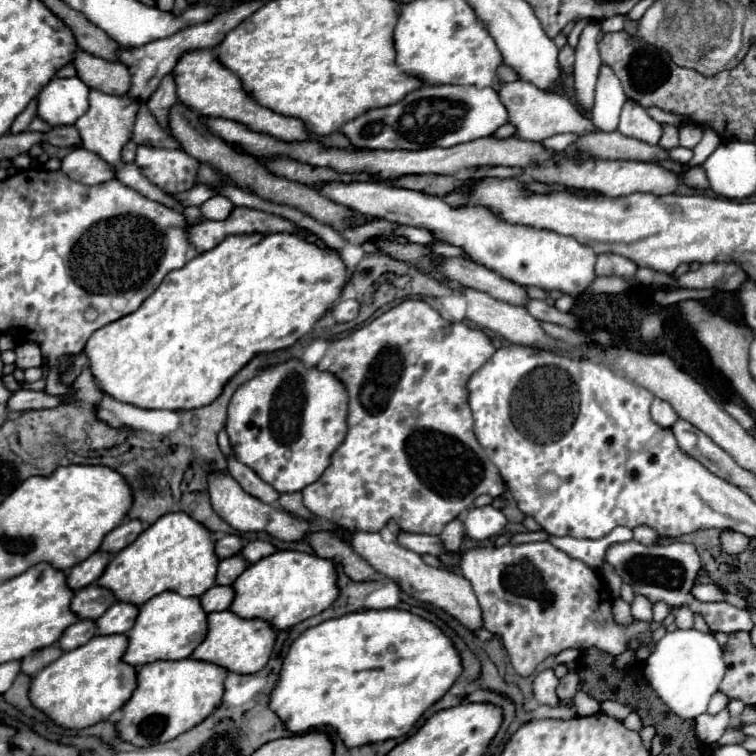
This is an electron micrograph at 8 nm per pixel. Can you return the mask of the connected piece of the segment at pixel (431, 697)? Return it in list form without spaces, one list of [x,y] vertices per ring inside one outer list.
[[[400,609],[356,611],[306,629],[290,645],[278,683],[270,693],[270,709],[280,717],[286,731],[294,735],[330,727],[346,747],[360,747],[406,735],[422,713],[452,687],[460,673],[462,663],[452,641],[434,623]]]

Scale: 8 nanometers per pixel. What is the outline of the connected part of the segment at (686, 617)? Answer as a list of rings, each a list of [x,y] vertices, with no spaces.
[[[682,607],[682,611],[674,611],[674,621],[680,629],[690,629],[692,621],[694,621],[694,613],[686,611],[686,607]]]

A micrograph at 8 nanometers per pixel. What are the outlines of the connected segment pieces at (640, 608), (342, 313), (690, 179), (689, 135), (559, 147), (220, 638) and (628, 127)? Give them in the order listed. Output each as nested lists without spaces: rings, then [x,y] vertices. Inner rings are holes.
[[[636,595],[632,601],[632,616],[639,621],[652,621],[652,605],[642,595]]]
[[[340,299],[340,301],[332,307],[332,317],[334,317],[338,323],[346,323],[346,321],[356,319],[358,309],[360,309],[358,301],[354,301],[354,299]]]
[[[698,165],[698,167],[692,167],[690,171],[684,173],[682,181],[688,185],[688,187],[694,187],[694,189],[708,189],[708,177],[706,177],[706,171]]]
[[[694,124],[683,126],[679,129],[679,144],[680,146],[693,149],[703,137],[703,129]],[[694,142],[694,146],[692,146]]]
[[[564,133],[564,135],[552,135],[552,137],[544,139],[544,141],[542,141],[542,145],[544,145],[546,149],[554,149],[554,151],[564,151],[564,149],[572,147],[574,139],[576,139],[576,135],[572,135],[572,133]]]
[[[230,611],[210,613],[208,615],[208,633],[204,641],[194,649],[190,659],[208,661],[208,663],[224,667],[226,671],[240,673],[240,675],[258,673],[268,663],[274,641],[276,641],[276,631],[266,621],[242,619]]]
[[[626,101],[622,115],[620,115],[620,125],[618,131],[626,137],[644,141],[648,145],[658,145],[658,139],[662,135],[662,127],[658,121],[654,121],[644,107],[640,107],[634,101]]]

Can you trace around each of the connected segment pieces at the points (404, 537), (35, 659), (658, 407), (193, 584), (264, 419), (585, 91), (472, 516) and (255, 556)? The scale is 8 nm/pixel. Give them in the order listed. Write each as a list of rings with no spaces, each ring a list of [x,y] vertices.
[[[400,531],[396,535],[396,543],[418,555],[424,555],[424,553],[440,555],[442,553],[442,541],[440,537],[434,537],[434,535],[416,535],[408,531]]]
[[[52,645],[52,647],[44,647],[44,649],[40,649],[40,651],[36,651],[36,653],[32,653],[32,655],[28,655],[28,657],[24,657],[22,659],[22,673],[24,675],[34,675],[34,673],[38,673],[40,669],[44,669],[46,665],[50,665],[54,659],[58,659],[62,655],[62,651],[56,647],[56,645]]]
[[[654,399],[652,407],[650,407],[650,415],[660,427],[666,427],[666,429],[670,429],[678,421],[676,411],[670,407],[670,403],[666,403],[662,399]]]
[[[168,513],[168,515],[160,517],[156,523],[152,523],[144,533],[140,533],[132,545],[118,551],[96,583],[104,589],[110,589],[114,593],[116,601],[132,603],[132,605],[140,607],[148,599],[152,599],[154,595],[160,595],[164,591],[176,591],[182,597],[200,597],[204,591],[208,591],[214,585],[216,567],[218,567],[218,557],[214,553],[212,533],[204,525],[200,525],[198,521],[188,517],[186,513]]]
[[[292,359],[282,365],[264,369],[234,393],[228,407],[226,433],[238,461],[246,463],[262,481],[270,483],[278,493],[294,493],[314,483],[328,467],[332,451],[342,443],[346,435],[346,409],[346,389],[334,375],[318,369],[308,369],[302,361]]]
[[[588,23],[576,45],[574,91],[576,91],[576,101],[584,113],[590,113],[594,107],[596,81],[598,81],[600,67],[602,67],[602,59],[596,47],[598,33],[600,33],[600,23]]]
[[[492,505],[486,507],[476,507],[470,509],[464,515],[464,527],[466,527],[466,535],[472,537],[474,541],[484,541],[488,537],[500,535],[506,527],[506,517],[502,511],[494,509]]]
[[[252,541],[252,543],[248,543],[248,545],[242,547],[240,555],[242,555],[248,563],[256,563],[256,561],[260,561],[262,557],[272,555],[274,551],[276,551],[276,549],[274,549],[268,541]]]

